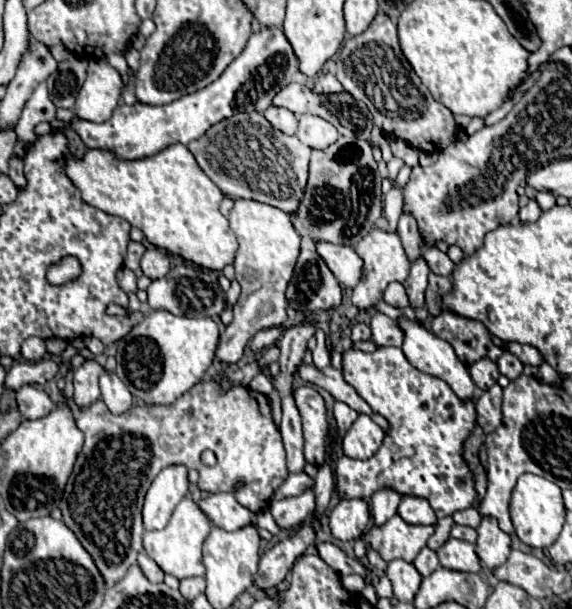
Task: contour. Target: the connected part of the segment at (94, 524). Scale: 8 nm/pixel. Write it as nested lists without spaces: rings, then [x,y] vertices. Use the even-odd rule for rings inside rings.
[[[222,376],[196,384],[172,406],[136,406],[130,412],[112,416],[106,404],[102,400],[96,400],[94,404],[90,404],[86,410],[80,412],[76,424],[86,434],[86,442],[78,454],[74,472],[70,474],[70,480],[66,484],[60,510],[64,524],[76,534],[80,544],[94,558],[94,564],[98,566],[108,588],[114,586],[114,582],[120,582],[126,570],[136,564],[136,556],[142,550],[142,534],[144,534],[144,526],[142,522],[138,522],[138,518],[142,516],[144,494],[162,468],[172,464],[194,468],[200,472],[198,478],[200,490],[208,490],[214,494],[232,492],[234,484],[242,482],[242,488],[238,490],[236,498],[242,506],[254,512],[268,510],[274,490],[286,480],[289,473],[284,458],[282,436],[278,432],[278,426],[274,424],[268,398],[264,394],[256,394],[248,386],[230,386],[226,392],[222,392],[220,378]],[[204,448],[214,450],[218,458],[216,466],[210,468],[200,462],[200,454]]]

